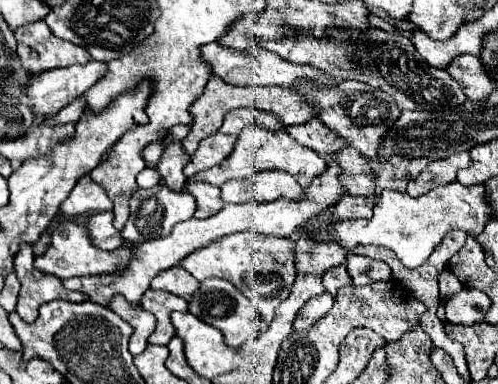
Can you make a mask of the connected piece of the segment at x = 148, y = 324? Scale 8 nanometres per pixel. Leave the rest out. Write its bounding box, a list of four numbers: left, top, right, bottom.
[111,296,155,356]

